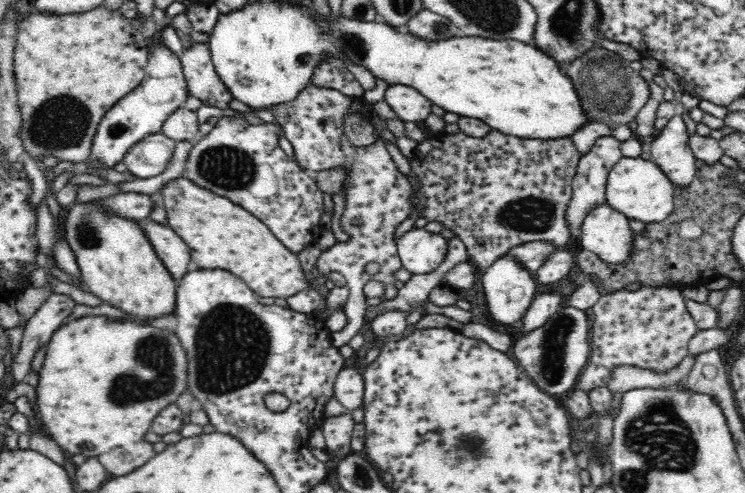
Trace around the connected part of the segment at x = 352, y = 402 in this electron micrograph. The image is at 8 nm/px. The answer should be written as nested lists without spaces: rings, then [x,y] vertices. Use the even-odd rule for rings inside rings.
[[[342,369],[334,382],[334,395],[346,411],[352,411],[364,402],[364,377],[355,369]]]

